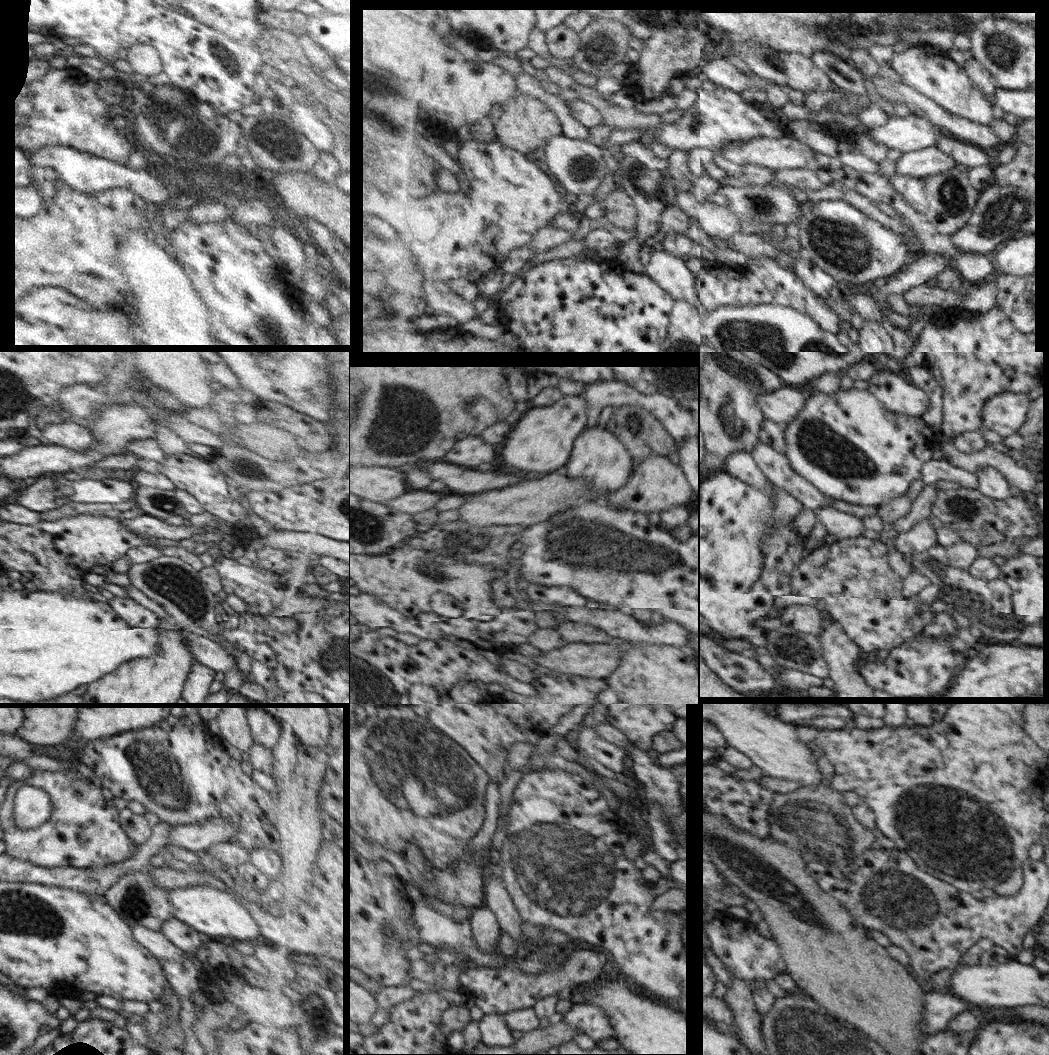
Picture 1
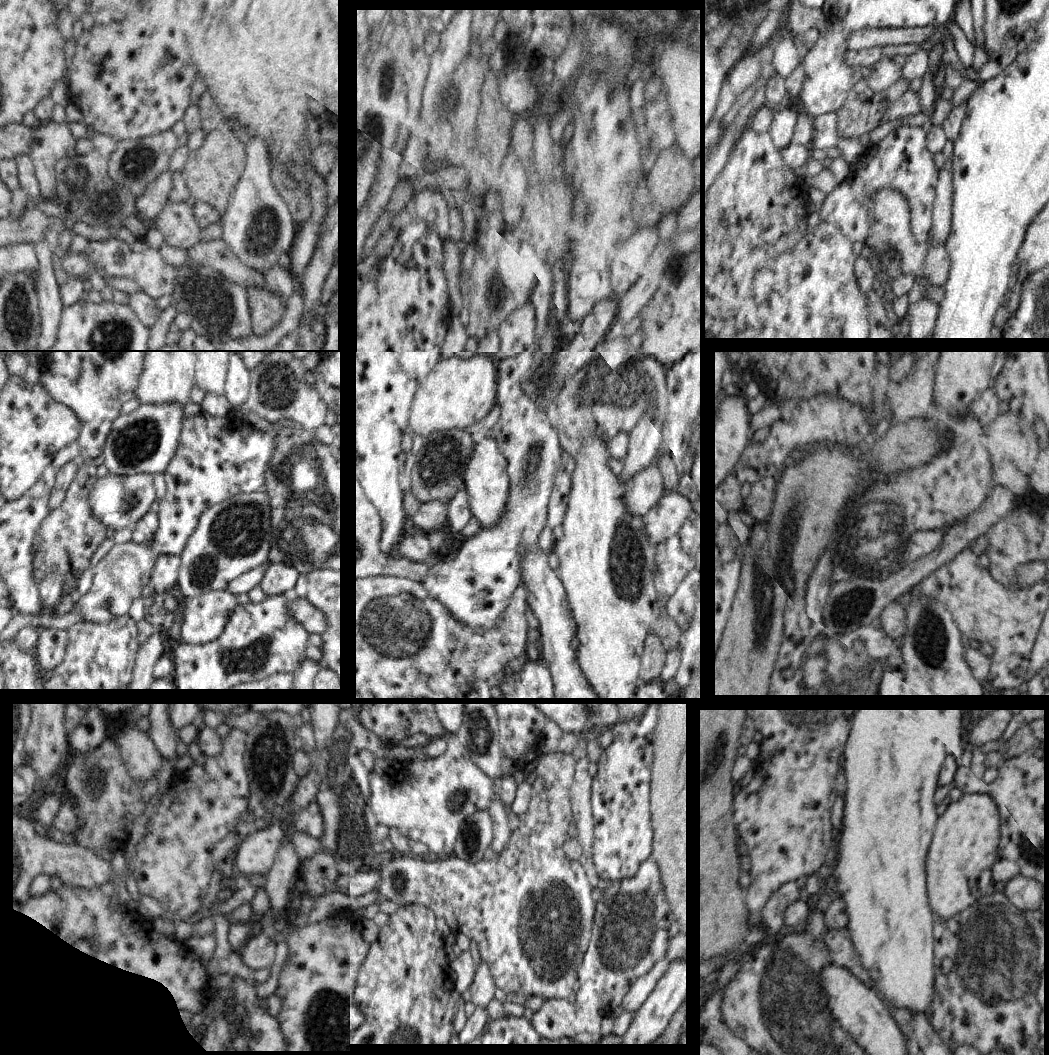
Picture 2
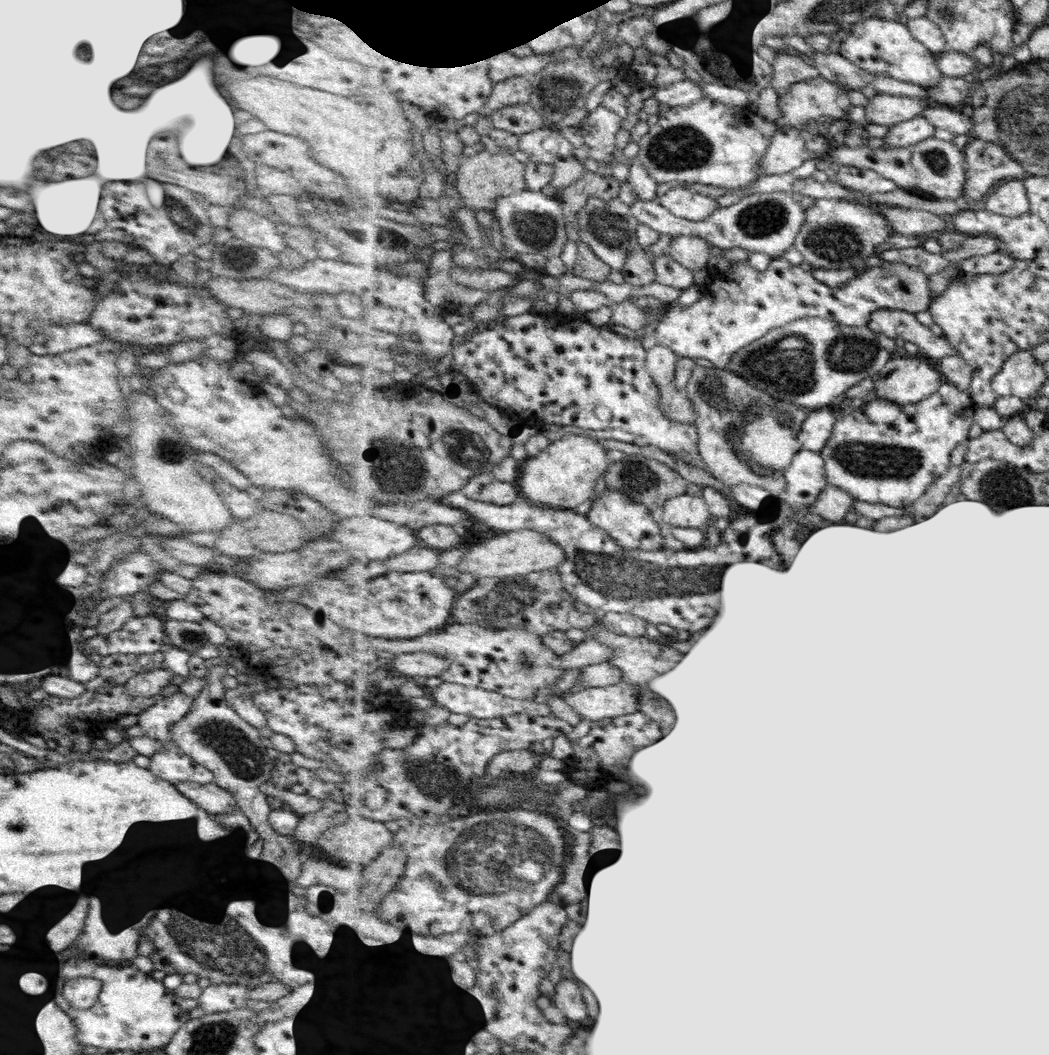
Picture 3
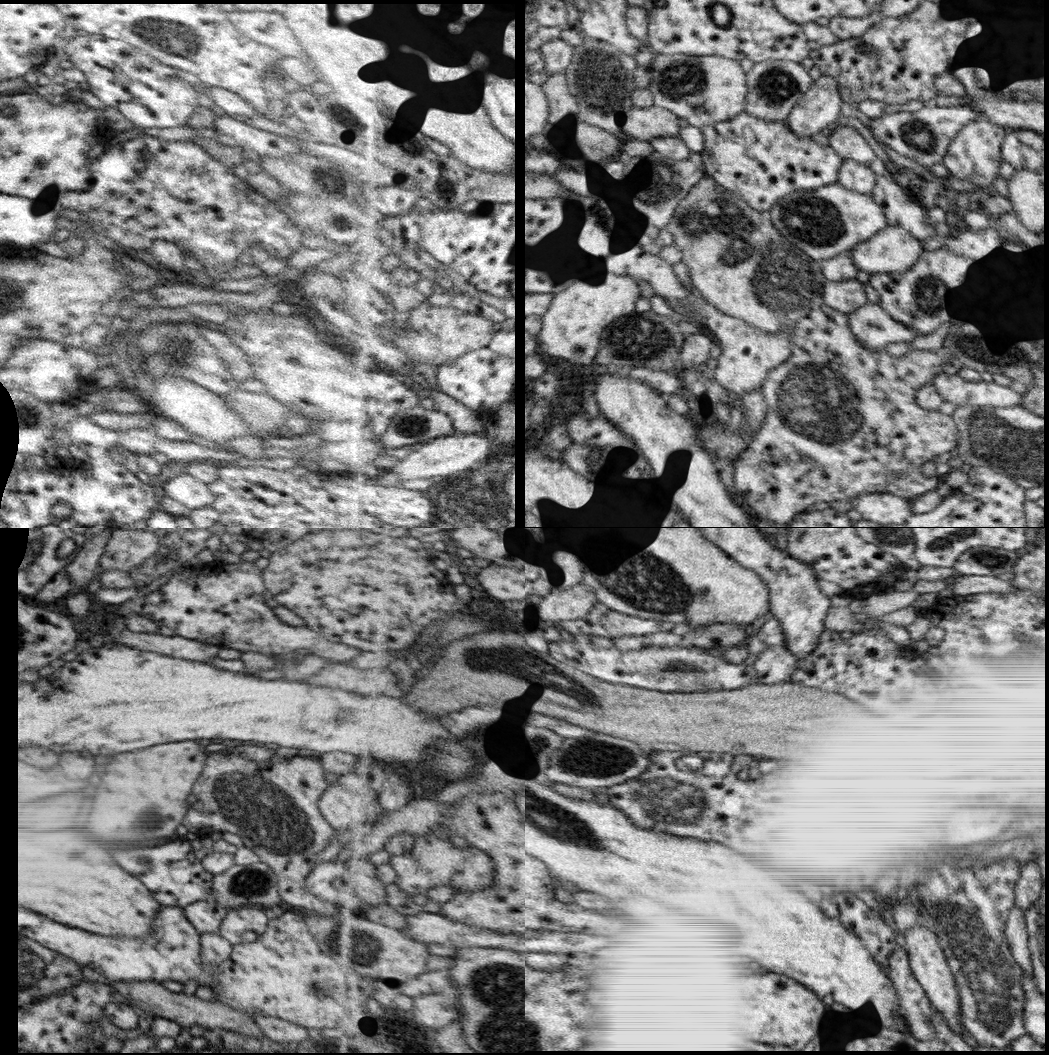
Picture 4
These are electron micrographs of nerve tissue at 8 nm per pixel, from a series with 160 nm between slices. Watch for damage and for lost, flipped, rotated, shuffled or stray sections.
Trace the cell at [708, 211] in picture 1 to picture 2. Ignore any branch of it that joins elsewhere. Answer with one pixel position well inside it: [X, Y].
[211, 367]

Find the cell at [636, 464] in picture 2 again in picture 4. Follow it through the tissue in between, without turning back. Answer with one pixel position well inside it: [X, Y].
[470, 534]

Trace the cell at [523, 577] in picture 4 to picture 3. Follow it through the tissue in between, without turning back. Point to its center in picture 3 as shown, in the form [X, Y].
[478, 703]

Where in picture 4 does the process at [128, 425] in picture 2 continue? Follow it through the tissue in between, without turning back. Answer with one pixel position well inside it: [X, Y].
[775, 87]

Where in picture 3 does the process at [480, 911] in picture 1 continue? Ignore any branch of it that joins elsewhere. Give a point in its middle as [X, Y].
[569, 997]

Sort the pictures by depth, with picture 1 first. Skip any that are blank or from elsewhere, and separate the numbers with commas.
1, 3, 2, 4

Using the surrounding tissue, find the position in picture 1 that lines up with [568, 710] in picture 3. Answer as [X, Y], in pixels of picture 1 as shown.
[503, 658]

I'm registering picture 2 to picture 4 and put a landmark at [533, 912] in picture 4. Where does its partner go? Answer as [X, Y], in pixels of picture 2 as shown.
[1019, 636]

